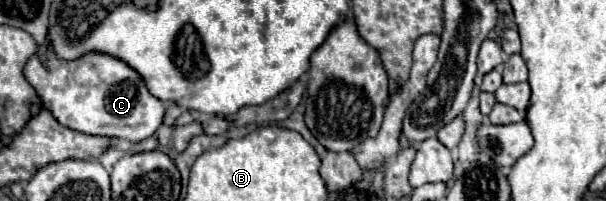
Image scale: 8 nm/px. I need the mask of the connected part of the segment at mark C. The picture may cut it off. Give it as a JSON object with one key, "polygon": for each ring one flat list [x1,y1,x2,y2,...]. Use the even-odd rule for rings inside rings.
{"polygon":[[48,40,46,66,42,66,40,60,36,62,36,58,32,58,26,62,22,72,40,96,42,106,70,130,140,142,152,136,164,120,164,102,150,94,146,82,142,76,138,76,138,72,134,72,134,68,114,56,106,56,102,52,86,52,74,60,62,60],[76,68,82,68,82,82,74,78]]}

